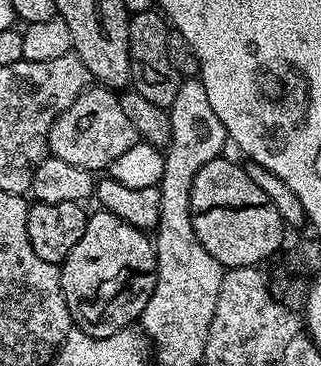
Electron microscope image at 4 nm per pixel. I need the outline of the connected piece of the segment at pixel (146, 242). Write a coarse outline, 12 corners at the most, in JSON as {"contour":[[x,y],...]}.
{"contour":[[86,216],[59,268],[74,326],[130,328],[157,282],[146,230]]}

